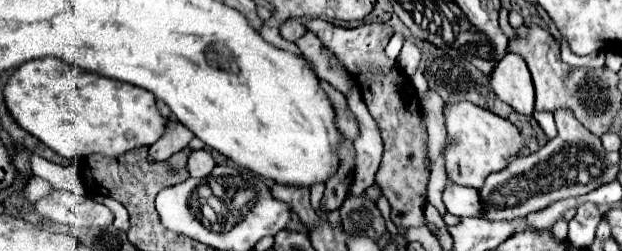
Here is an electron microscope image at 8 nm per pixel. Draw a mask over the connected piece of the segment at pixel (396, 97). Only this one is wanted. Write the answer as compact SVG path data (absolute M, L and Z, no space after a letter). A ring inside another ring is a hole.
M321 19L307 21L307 29L313 31L321 39L321 43L353 75L353 79L357 81L357 85L361 89L361 95L363 95L363 101L365 101L369 113L373 115L373 119L377 121L377 125L381 129L381 137L383 137L383 143L385 143L385 153L383 153L383 161L381 161L381 167L377 171L375 183L381 187L383 195L391 203L391 221L395 225L401 225L401 227L419 227L419 225L423 225L425 223L423 205L425 205L425 197L427 197L425 187L427 187L427 179L429 179L429 171L425 167L425 149L423 149L425 133L423 133L423 129L419 125L419 101L417 101L417 95L413 93L415 89L411 87L409 79L403 77L403 73L397 69L397 65L391 63L385 57L385 45L389 43L389 39L393 35L393 29L387 23L371 23L371 25L345 29L345 27L337 27L337 25L331 25L327 21L321 21Z

